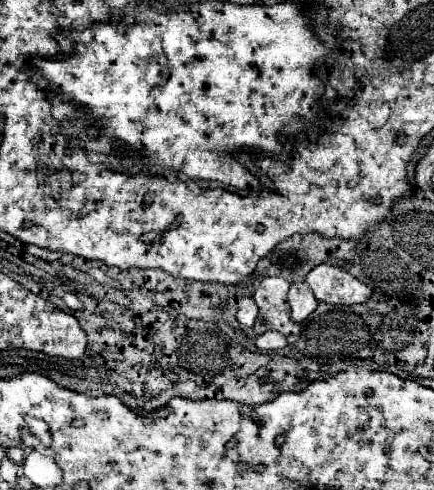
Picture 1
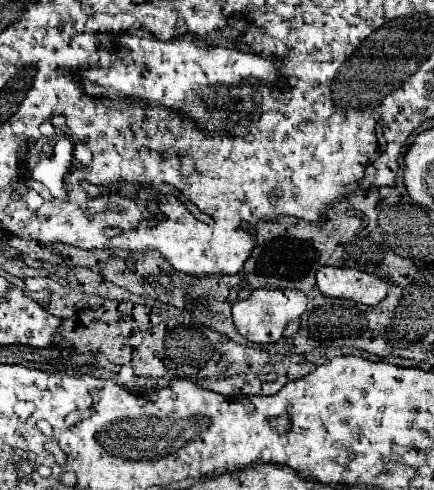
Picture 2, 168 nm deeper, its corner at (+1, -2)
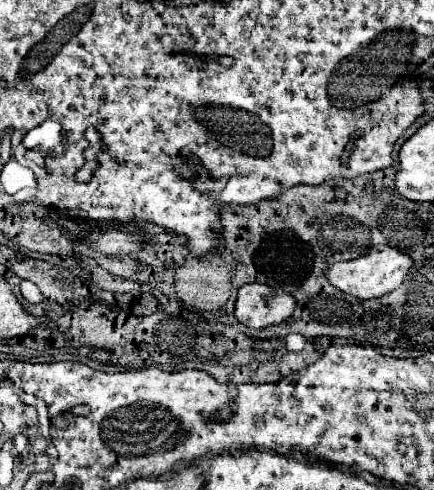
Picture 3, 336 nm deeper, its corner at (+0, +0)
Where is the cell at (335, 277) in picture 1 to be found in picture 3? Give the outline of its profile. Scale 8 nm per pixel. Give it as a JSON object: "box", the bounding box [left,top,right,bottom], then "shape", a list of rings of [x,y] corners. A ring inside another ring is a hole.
{"box":[327,244,413,300],"shape":[[[379,244],[379,246],[373,246],[369,250],[369,254],[365,254],[365,256],[359,256],[349,262],[337,262],[335,266],[331,266],[327,270],[327,278],[339,290],[367,300],[367,298],[377,298],[377,296],[383,296],[383,294],[395,290],[403,282],[403,278],[407,276],[411,266],[413,266],[411,256],[403,254],[401,250],[397,250],[393,246]]]}

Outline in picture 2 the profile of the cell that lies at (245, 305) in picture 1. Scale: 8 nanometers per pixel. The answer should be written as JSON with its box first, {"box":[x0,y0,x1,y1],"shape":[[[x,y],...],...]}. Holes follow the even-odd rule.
{"box":[232,288,308,344],"shape":[[[260,288],[254,290],[250,298],[236,302],[232,306],[232,316],[234,316],[234,324],[236,330],[250,342],[254,344],[274,344],[282,338],[284,326],[294,320],[300,318],[306,310],[308,298],[302,290],[268,290],[268,288]]]}

